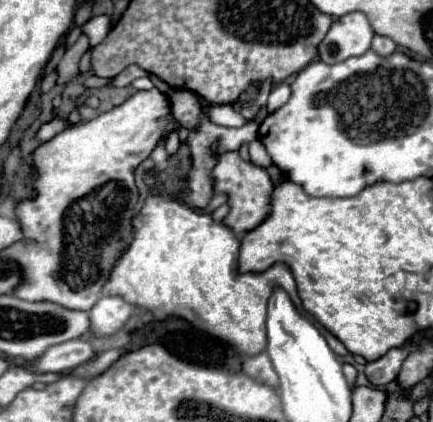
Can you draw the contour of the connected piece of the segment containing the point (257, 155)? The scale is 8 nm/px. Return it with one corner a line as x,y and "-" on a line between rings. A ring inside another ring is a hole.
258,139
250,143
250,149
248,149
248,153
250,153
250,161
252,161
254,165
260,165
260,167
272,165
272,161
270,161
270,155
266,153
264,145
262,145

